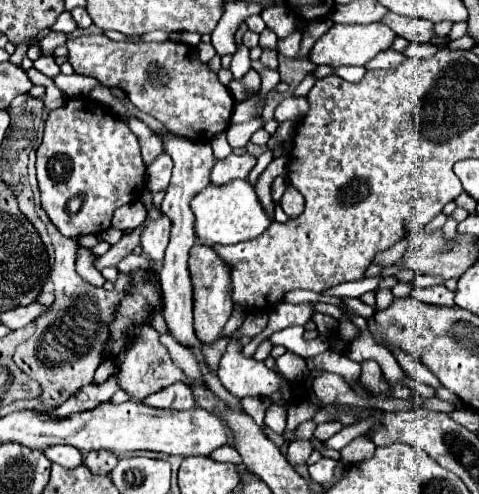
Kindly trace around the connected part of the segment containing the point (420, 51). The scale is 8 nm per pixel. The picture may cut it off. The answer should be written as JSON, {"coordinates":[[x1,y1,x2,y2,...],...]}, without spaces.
{"coordinates":[[411,43,403,53,407,57,429,57,429,55,433,55,437,51,439,51,439,47,437,45,431,45,431,43,425,43,425,45,413,45]]}

